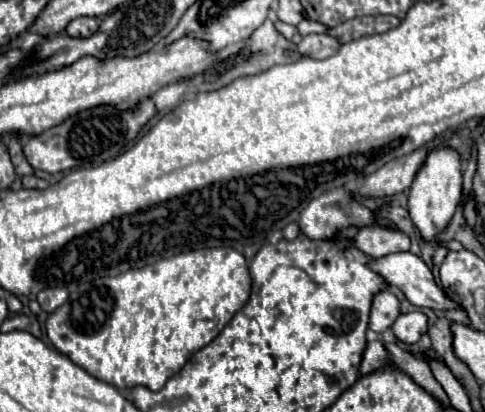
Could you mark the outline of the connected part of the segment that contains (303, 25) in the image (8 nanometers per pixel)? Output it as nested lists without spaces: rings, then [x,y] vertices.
[[[305,18],[298,24],[297,29],[302,36],[306,36],[312,33],[325,33],[328,27]]]

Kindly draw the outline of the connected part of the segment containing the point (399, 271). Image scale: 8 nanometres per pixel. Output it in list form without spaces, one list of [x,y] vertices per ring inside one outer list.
[[[398,252],[398,254],[390,254],[390,256],[376,258],[376,260],[370,264],[370,268],[376,270],[378,274],[382,274],[384,280],[386,280],[390,286],[402,290],[402,294],[404,294],[414,306],[432,308],[432,310],[440,310],[440,312],[462,308],[462,306],[456,304],[452,298],[448,298],[448,294],[444,292],[444,288],[436,284],[434,274],[432,274],[432,270],[426,266],[426,262],[424,262],[420,256],[414,256],[412,252]]]

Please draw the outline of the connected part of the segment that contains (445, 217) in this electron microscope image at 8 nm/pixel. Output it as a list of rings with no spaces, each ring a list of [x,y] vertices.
[[[436,148],[420,168],[408,194],[410,220],[418,228],[422,240],[436,240],[450,224],[454,210],[462,196],[462,164],[458,152],[452,148]]]

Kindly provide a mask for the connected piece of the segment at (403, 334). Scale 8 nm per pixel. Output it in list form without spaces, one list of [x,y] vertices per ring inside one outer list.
[[[410,312],[410,314],[400,314],[396,322],[392,324],[392,332],[398,342],[402,344],[416,344],[422,334],[426,334],[426,322],[428,318],[422,312]]]

